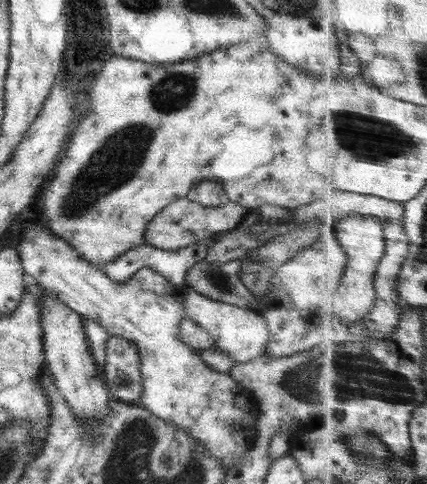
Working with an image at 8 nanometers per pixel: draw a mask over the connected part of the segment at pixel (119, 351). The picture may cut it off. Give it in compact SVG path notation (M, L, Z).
M110 335L106 342L105 366L100 370L112 399L139 404L143 392L141 366L137 345L125 337Z

